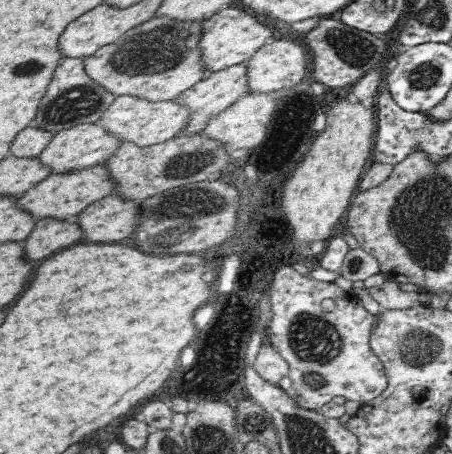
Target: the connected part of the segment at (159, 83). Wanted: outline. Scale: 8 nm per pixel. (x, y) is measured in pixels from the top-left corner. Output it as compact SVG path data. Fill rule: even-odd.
M156 16L86 57L87 72L118 96L131 94L151 100L175 100L211 72L203 54L203 37L204 21Z

